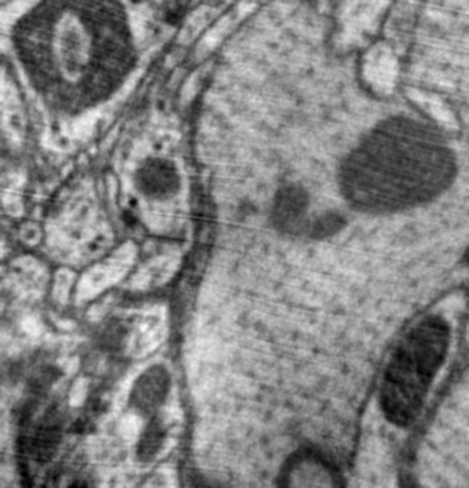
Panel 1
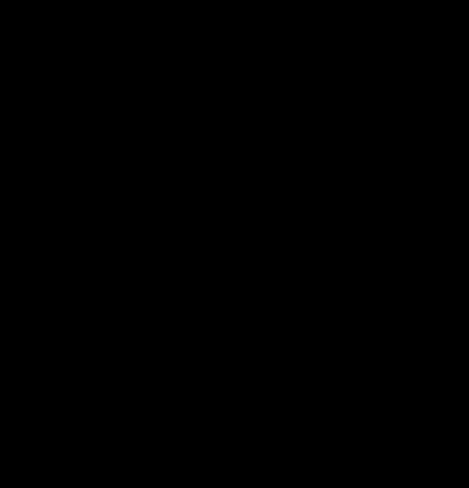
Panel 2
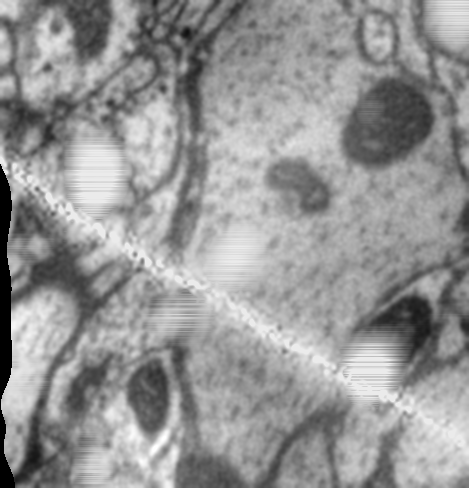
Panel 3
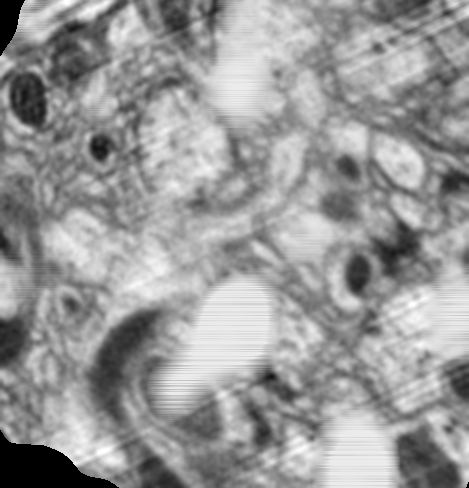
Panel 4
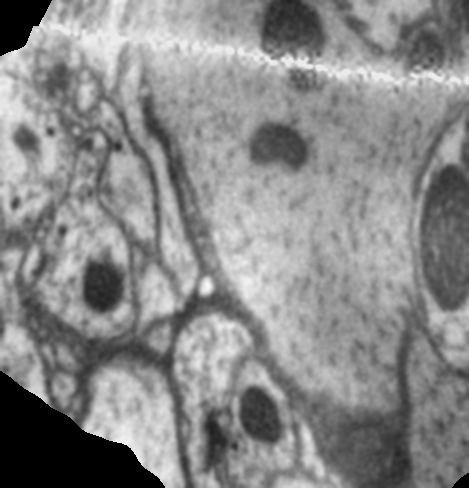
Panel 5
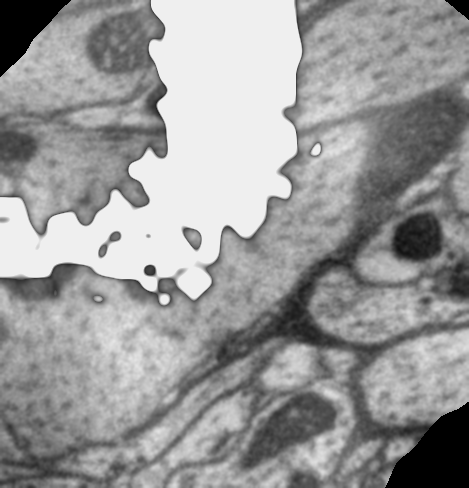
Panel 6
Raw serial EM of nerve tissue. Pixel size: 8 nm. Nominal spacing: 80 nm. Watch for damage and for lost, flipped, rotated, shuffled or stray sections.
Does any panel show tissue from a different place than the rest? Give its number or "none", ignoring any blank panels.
4

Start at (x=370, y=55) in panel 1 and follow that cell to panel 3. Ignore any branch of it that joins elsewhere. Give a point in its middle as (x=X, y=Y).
(x=378, y=31)

